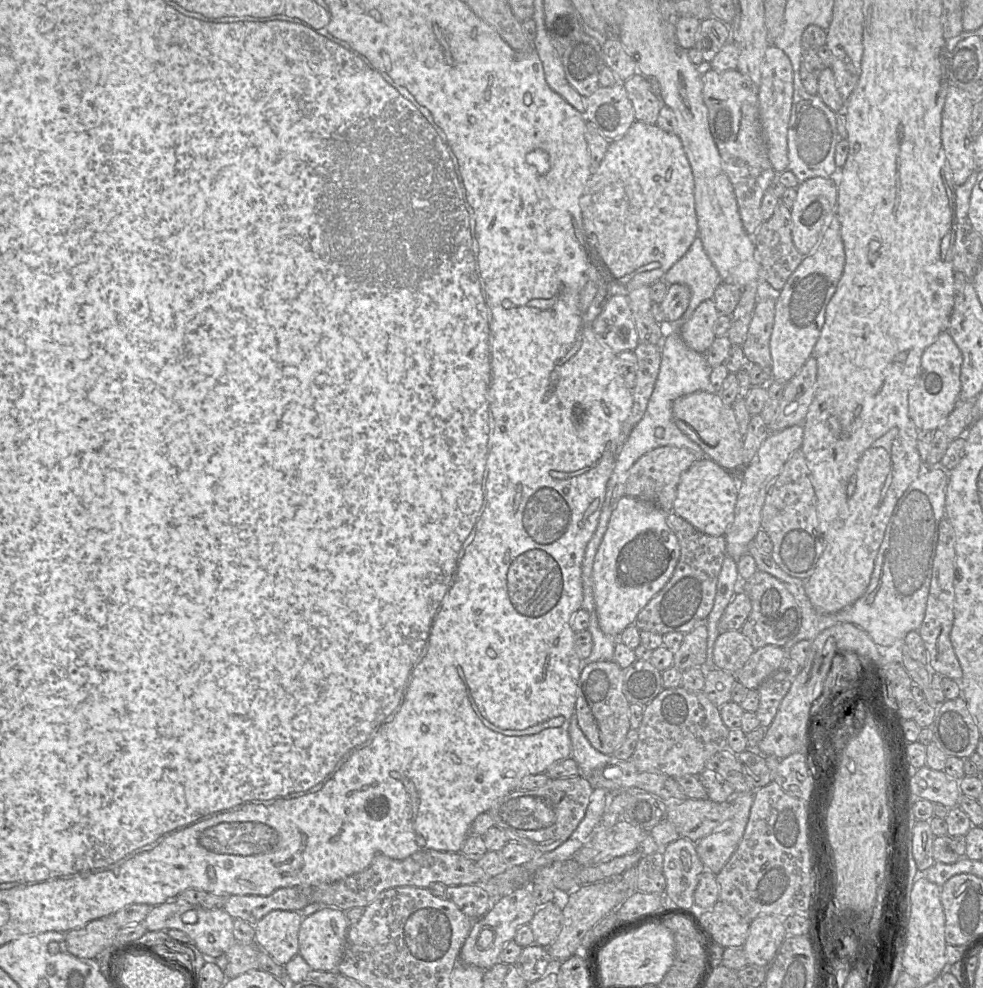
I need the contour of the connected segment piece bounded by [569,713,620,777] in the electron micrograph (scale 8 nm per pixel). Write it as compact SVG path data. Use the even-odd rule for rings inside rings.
M575 713L570 719L569 736L572 744L571 758L579 765L582 777L591 777L593 772L609 765L614 765L620 760L612 755L607 755L596 750L578 726Z

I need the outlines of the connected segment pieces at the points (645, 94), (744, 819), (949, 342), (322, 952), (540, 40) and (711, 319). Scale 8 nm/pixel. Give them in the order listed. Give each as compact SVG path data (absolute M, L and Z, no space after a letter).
M635 74L623 85L632 103L636 121L655 124L663 102L651 90L647 79L641 74Z
M736 793L725 802L731 804L731 817L711 834L696 843L696 851L705 870L718 874L736 851L747 826L754 793Z
M943 332L925 349L915 384L908 395L908 412L918 429L935 431L960 401L960 371L963 356L948 332Z
M324 907L303 918L298 933L298 954L312 970L335 971L342 961L349 929L345 912Z
M536 24L536 36L534 47L542 63L545 80L549 87L566 100L581 114L585 113L585 98L582 97L567 81L562 56L558 49L551 43L545 24L544 30L538 30Z
M712 299L701 302L680 328L681 338L686 346L704 354L716 338L713 327L718 317L719 312Z

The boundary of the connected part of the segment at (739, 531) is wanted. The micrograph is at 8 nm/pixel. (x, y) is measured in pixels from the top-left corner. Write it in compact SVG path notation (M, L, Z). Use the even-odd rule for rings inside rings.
M802 424L788 427L777 433L770 433L761 444L753 460L739 474L739 490L734 512L734 519L726 534L726 553L737 562L743 555L748 554L748 545L761 529L761 512L771 483L780 474L789 456L799 450L803 441L804 428Z

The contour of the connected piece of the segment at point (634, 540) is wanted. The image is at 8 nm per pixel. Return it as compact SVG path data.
M623 496L608 523L594 561L595 613L602 632L612 638L634 624L639 612L666 585L680 557L676 535L666 522L667 514L658 506Z

